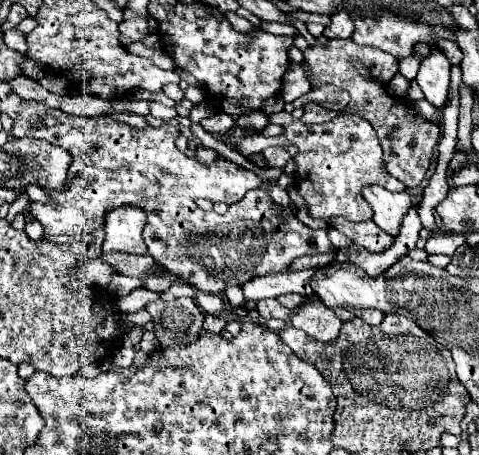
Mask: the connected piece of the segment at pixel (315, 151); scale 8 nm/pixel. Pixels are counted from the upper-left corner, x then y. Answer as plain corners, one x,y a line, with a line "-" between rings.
338,115
322,125
306,125
300,119
294,119
288,125
282,125
282,135
298,147
298,153
292,157
298,171
292,175
298,181
296,189
306,201
308,215
312,219
322,219
328,229
334,229
332,219
344,217
352,223
362,223
372,219
372,209
362,199
362,187
366,185
390,185
390,189
404,191
406,185
386,173
382,161
382,147
378,143
376,131
366,119
358,115

